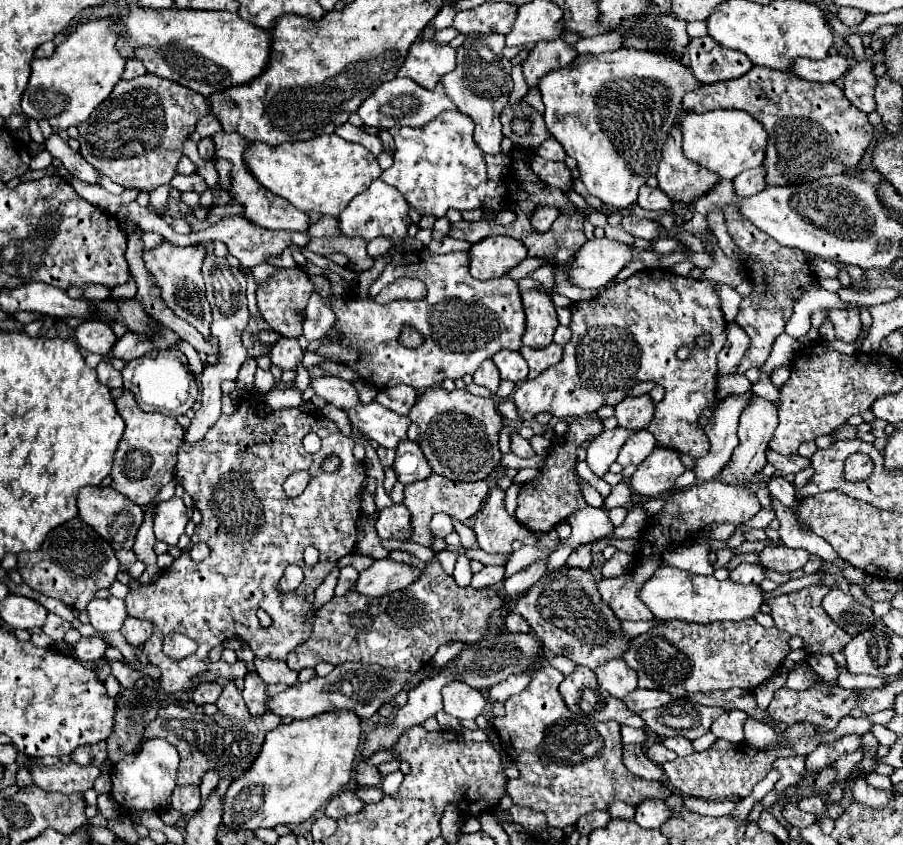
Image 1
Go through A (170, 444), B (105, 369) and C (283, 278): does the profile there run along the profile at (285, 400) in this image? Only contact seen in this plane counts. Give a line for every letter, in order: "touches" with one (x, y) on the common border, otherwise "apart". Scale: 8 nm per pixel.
A: apart
B: apart
C: apart

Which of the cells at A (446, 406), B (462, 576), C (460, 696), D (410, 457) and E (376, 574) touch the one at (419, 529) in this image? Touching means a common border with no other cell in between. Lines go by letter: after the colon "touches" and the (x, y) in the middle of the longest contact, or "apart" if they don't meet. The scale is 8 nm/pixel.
A: touches (455, 480)
B: apart
C: apart
D: touches (419, 480)
E: apart

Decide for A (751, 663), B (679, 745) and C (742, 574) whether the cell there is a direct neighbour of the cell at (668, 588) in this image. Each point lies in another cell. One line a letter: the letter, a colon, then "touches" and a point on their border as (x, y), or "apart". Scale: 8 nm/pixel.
A: touches (706, 623)
B: apart
C: touches (743, 582)

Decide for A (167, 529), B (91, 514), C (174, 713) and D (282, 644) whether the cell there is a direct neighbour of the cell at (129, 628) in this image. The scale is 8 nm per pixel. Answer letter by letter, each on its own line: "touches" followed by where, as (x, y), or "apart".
A: apart
B: apart
C: apart
D: touches (148, 622)

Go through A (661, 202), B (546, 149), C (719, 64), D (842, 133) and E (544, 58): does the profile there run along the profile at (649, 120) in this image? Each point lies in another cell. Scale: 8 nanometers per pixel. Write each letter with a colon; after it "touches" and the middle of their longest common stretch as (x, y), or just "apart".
A: touches (638, 191)
B: touches (560, 144)
C: touches (692, 73)
D: touches (684, 95)
E: touches (556, 68)

